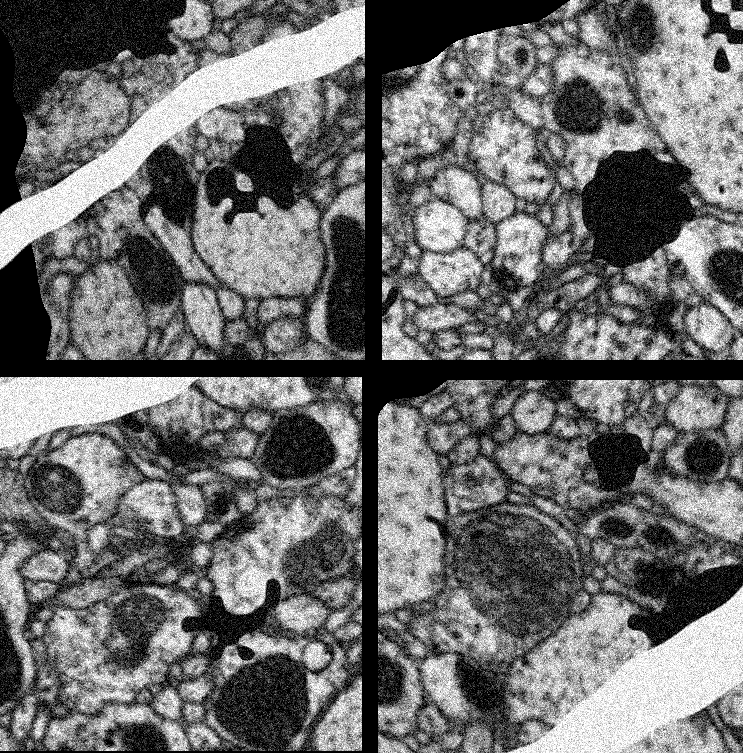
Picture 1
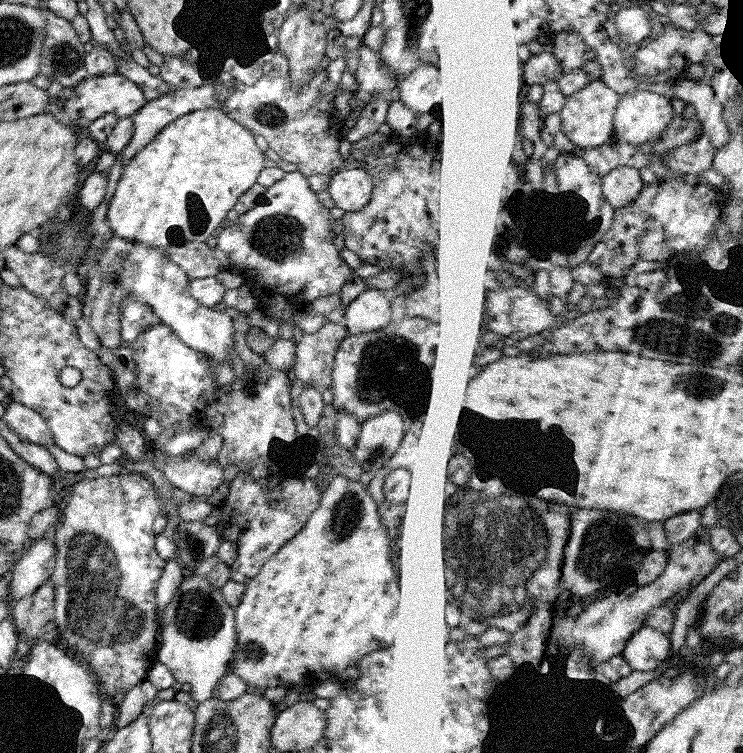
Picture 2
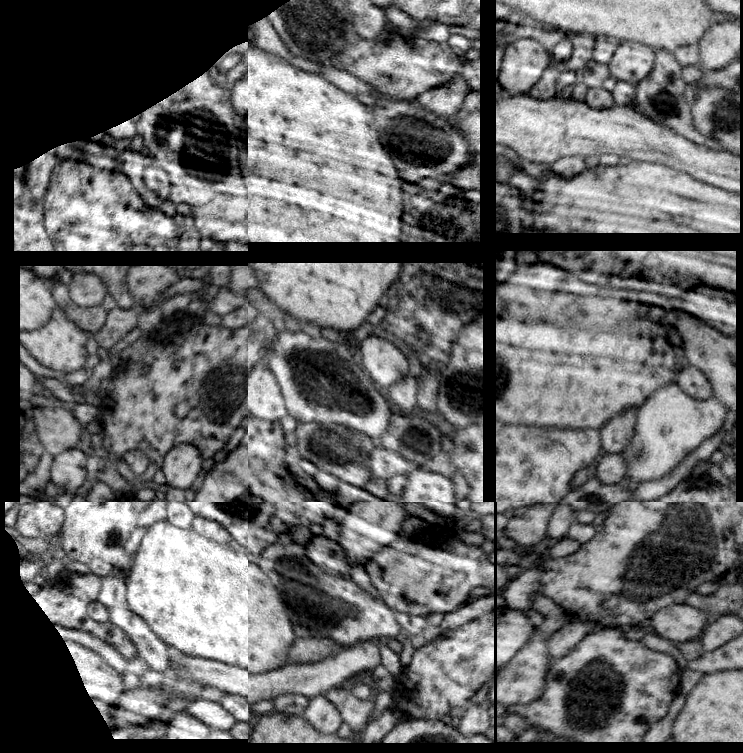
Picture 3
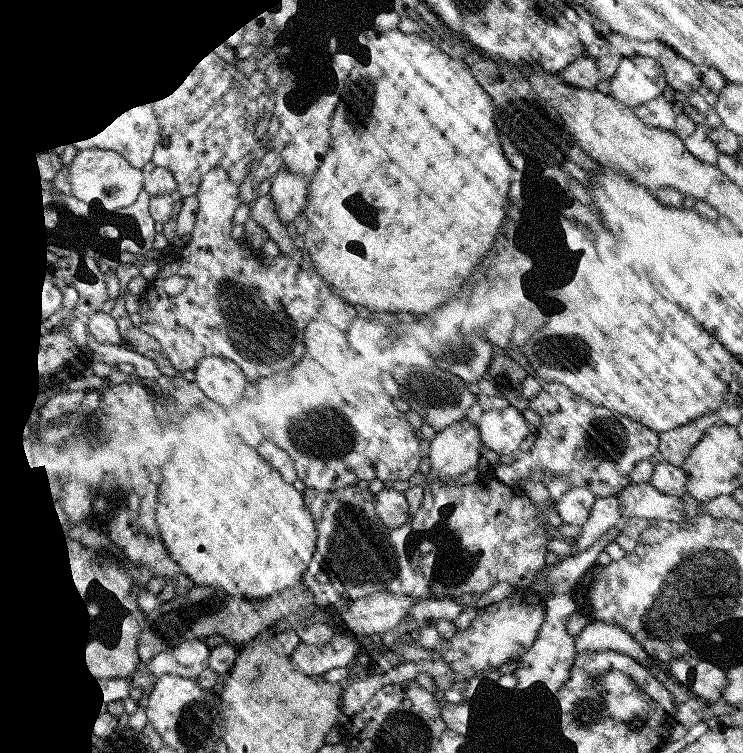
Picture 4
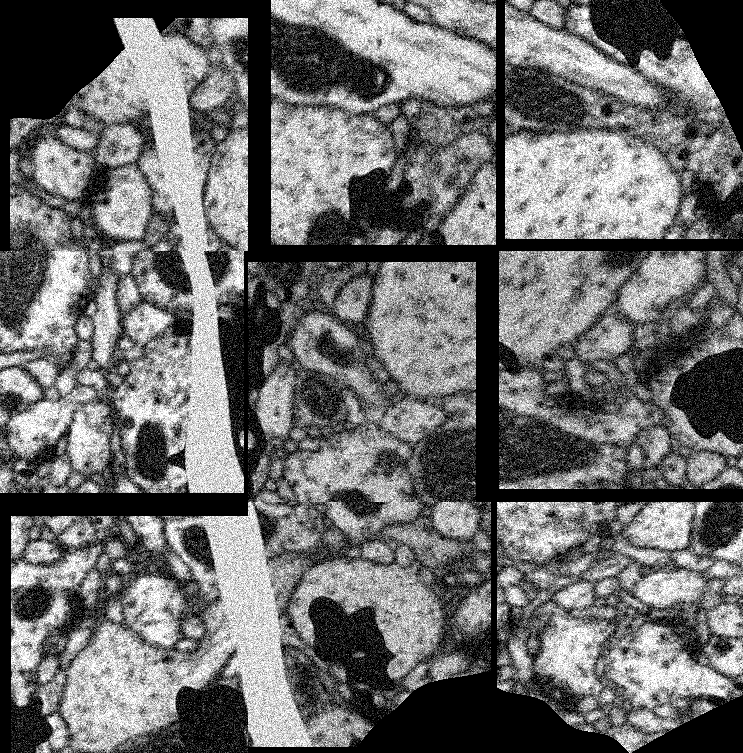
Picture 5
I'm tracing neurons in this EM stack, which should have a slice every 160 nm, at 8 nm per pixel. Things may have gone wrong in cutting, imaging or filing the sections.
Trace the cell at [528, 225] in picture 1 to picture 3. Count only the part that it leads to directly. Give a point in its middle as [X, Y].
[119, 323]

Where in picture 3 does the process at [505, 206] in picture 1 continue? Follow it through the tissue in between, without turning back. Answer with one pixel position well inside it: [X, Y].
[88, 290]

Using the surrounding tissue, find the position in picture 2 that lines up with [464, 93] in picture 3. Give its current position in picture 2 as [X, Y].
[653, 603]

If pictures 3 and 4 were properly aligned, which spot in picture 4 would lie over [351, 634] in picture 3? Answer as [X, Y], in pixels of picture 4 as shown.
[368, 593]

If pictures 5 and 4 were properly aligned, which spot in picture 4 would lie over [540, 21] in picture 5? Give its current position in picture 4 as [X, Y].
[582, 78]

